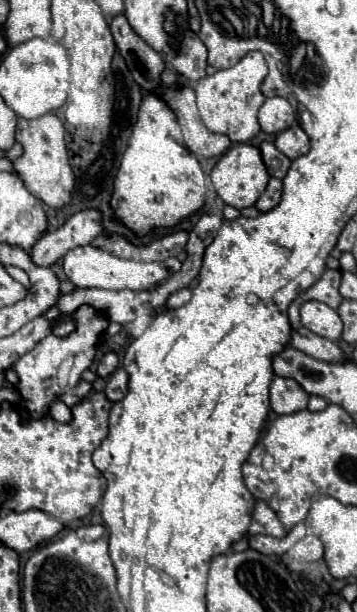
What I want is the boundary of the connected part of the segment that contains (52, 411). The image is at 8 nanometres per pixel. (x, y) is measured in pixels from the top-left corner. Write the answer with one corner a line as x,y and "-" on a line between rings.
57,399
49,405
49,417
53,417
55,421
61,421
61,423
67,423
67,419
71,419
71,409
63,401

